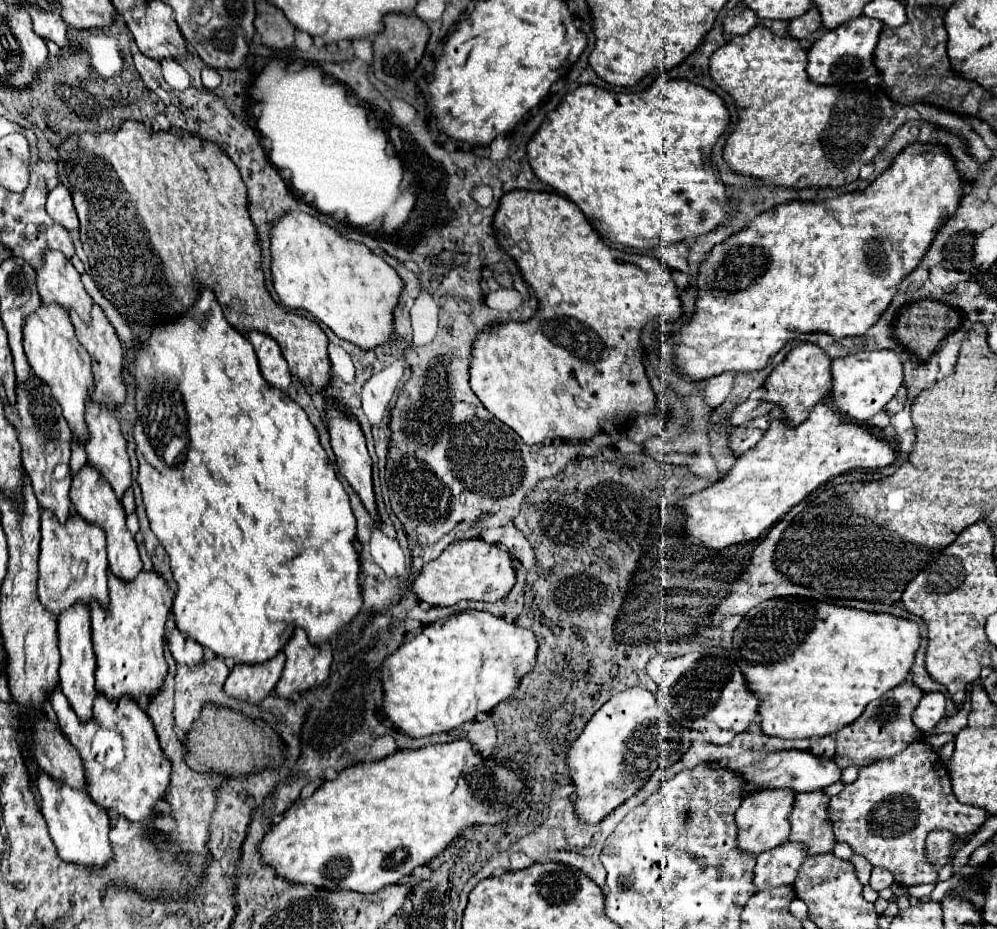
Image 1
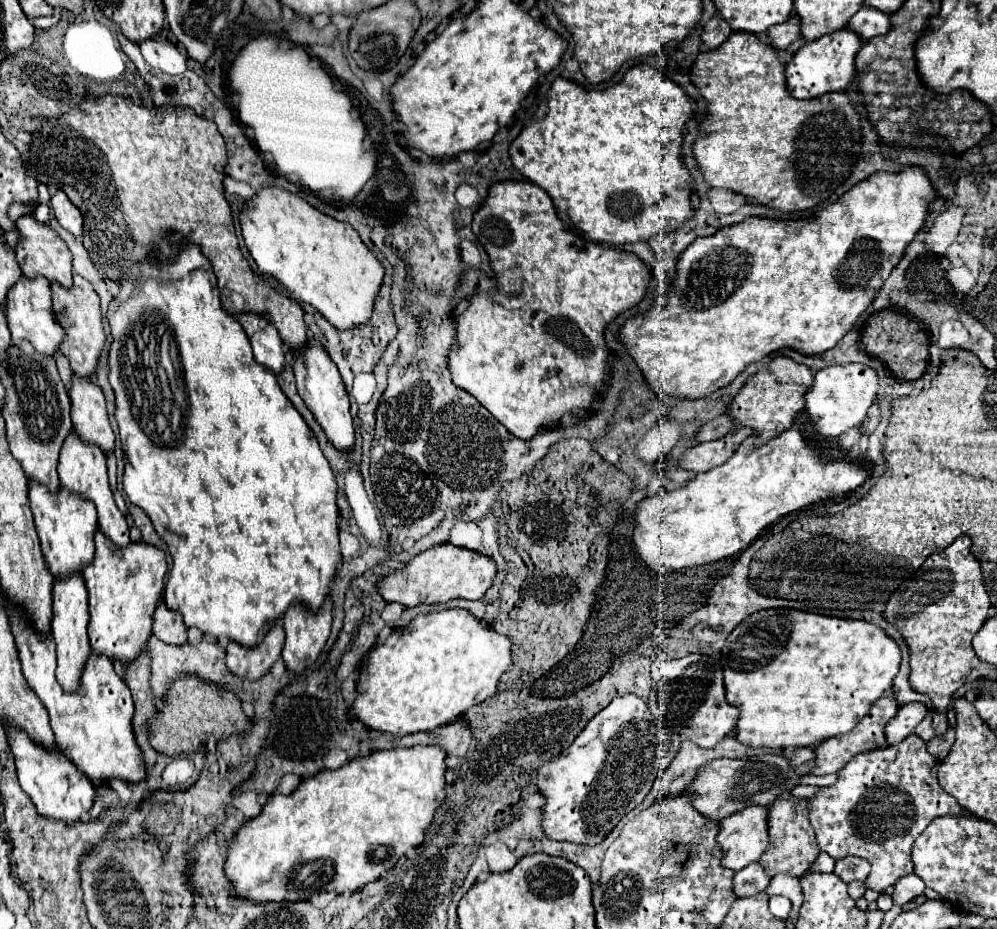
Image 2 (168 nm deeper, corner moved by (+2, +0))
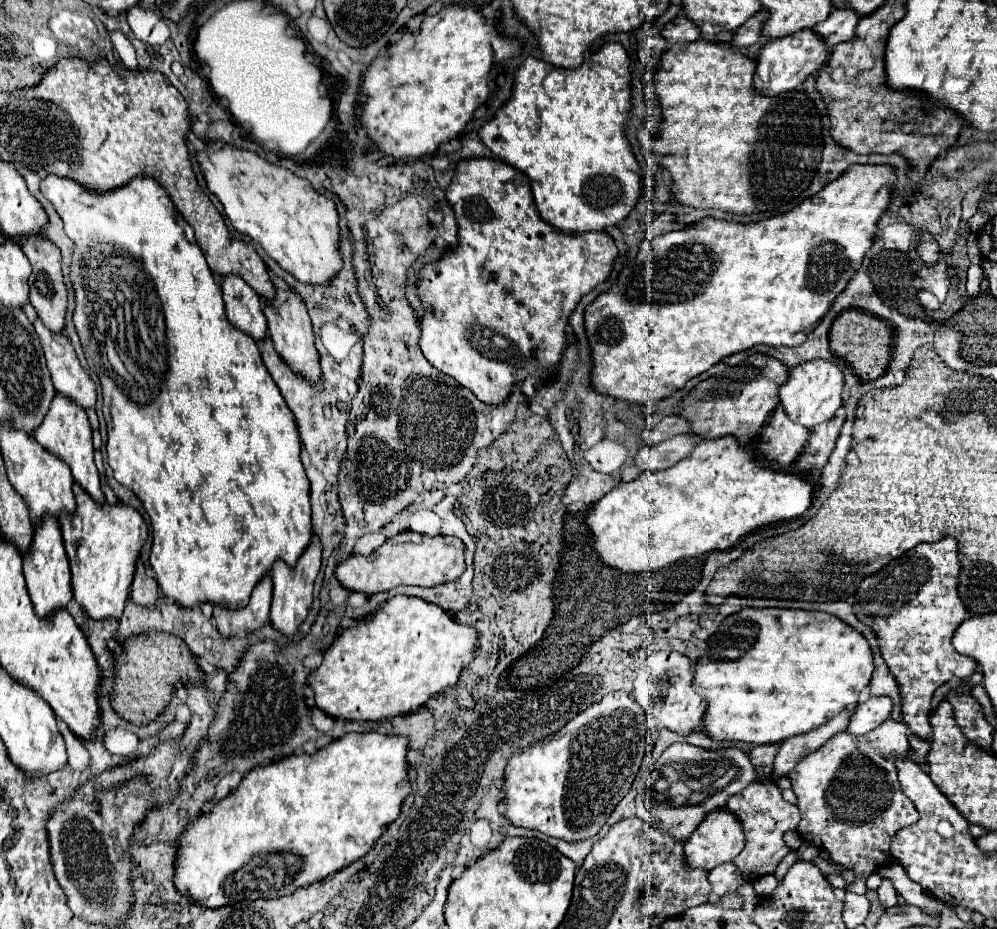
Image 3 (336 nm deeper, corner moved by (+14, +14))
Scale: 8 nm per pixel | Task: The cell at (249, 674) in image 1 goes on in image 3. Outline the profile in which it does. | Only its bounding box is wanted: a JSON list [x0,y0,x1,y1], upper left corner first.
[213,574,271,638]

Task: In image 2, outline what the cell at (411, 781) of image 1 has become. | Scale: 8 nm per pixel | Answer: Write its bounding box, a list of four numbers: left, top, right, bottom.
[225,746,449,902]

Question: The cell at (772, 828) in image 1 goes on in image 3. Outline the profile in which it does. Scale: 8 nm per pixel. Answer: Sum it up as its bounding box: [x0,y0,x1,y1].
[685,810,745,870]

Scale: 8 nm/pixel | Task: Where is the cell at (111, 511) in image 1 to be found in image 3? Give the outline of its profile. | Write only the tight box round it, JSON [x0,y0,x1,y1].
[33,392,105,502]

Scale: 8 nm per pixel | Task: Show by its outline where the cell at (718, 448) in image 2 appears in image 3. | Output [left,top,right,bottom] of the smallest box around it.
[637,434,703,472]

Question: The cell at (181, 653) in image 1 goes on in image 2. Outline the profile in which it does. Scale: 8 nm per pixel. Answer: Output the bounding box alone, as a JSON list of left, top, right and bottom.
[153,602,187,646]

